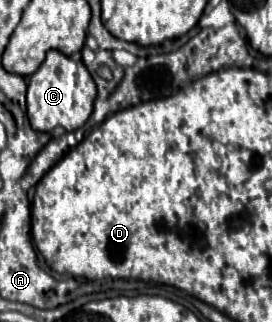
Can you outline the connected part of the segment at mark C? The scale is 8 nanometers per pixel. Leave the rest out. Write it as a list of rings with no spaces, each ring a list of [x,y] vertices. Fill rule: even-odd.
[[[50,51],[40,69],[34,75],[30,75],[28,95],[26,95],[26,105],[28,105],[26,115],[34,131],[50,133],[56,127],[62,127],[66,131],[76,131],[92,115],[94,99],[96,99],[96,85],[84,63],[74,61],[72,57],[66,57],[60,51]]]

